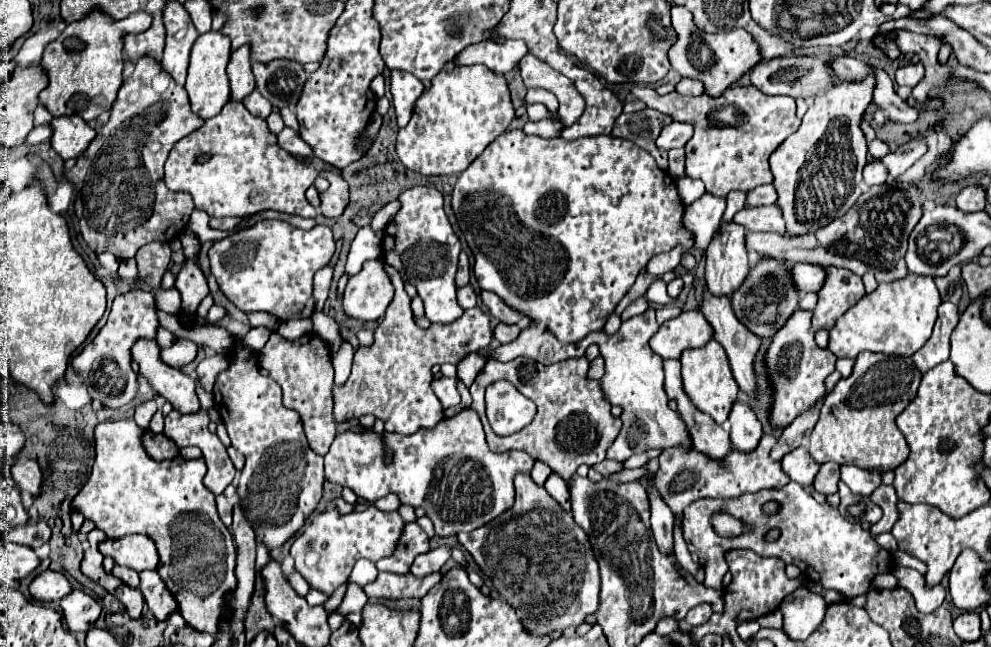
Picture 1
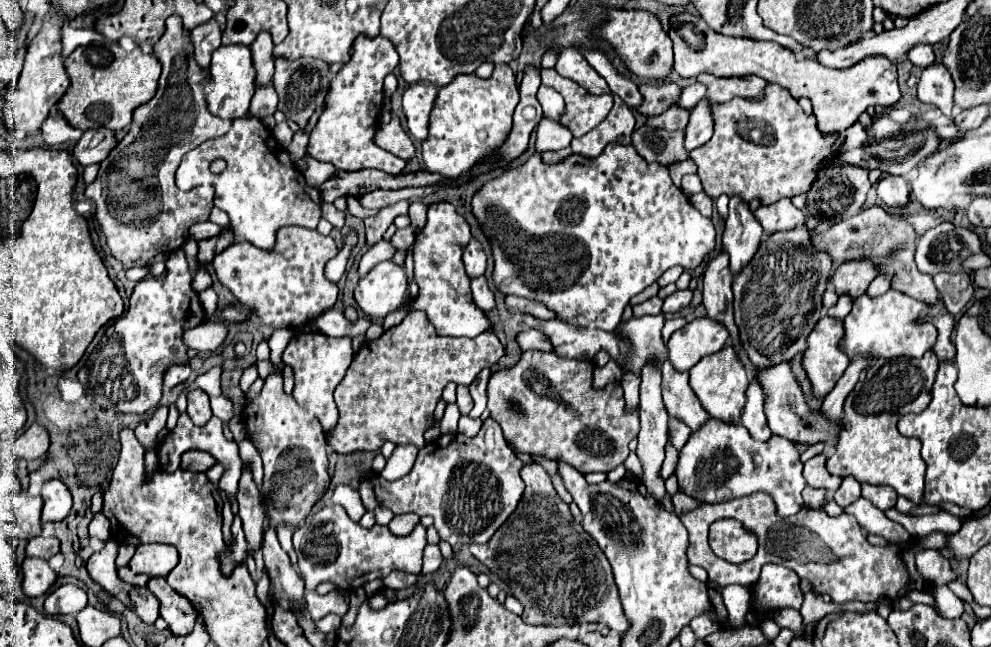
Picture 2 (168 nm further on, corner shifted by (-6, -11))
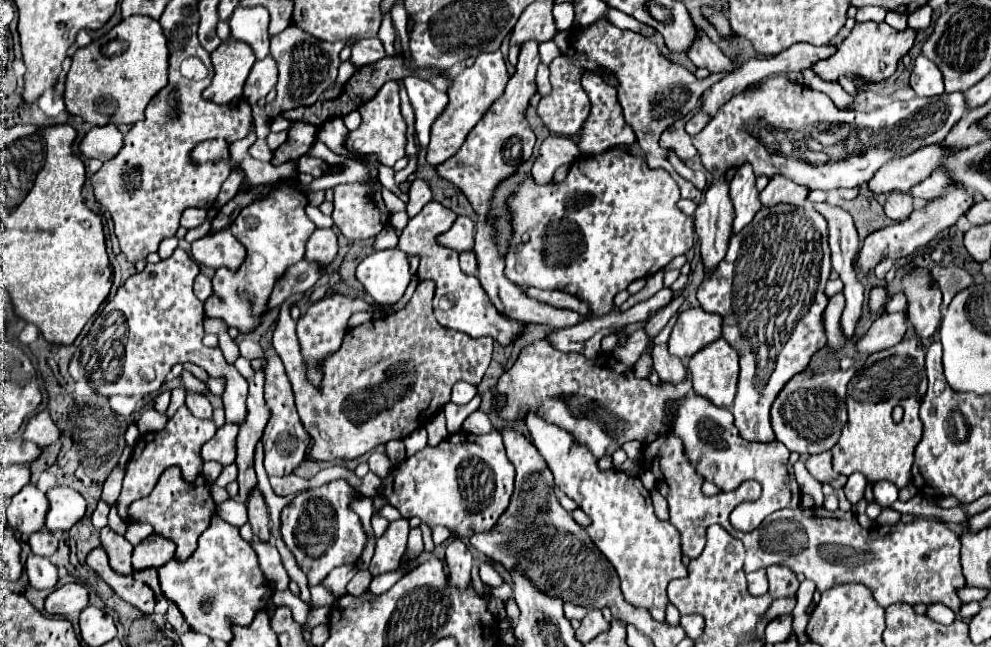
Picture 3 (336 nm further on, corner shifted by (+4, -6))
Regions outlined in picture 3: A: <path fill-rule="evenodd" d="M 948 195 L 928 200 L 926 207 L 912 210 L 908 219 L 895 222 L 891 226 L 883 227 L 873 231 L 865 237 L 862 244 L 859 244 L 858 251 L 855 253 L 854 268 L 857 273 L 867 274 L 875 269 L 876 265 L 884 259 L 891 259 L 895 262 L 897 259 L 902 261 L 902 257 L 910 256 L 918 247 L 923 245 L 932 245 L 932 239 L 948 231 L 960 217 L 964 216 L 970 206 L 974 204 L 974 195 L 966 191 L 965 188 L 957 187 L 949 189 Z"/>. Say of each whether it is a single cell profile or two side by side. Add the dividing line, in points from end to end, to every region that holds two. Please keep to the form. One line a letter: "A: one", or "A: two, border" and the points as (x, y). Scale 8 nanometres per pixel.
A: one

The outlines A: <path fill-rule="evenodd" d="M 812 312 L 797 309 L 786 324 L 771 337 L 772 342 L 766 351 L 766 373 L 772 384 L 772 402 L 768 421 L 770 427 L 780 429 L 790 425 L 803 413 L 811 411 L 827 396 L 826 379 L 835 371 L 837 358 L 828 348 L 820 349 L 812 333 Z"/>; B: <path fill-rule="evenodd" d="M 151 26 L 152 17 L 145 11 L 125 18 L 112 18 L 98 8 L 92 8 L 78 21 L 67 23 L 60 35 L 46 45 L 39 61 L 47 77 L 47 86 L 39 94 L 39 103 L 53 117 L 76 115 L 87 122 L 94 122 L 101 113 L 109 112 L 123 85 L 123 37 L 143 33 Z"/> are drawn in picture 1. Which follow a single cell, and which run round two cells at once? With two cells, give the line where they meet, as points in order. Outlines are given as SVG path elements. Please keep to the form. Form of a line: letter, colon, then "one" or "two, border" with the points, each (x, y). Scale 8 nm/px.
A: one
B: one

